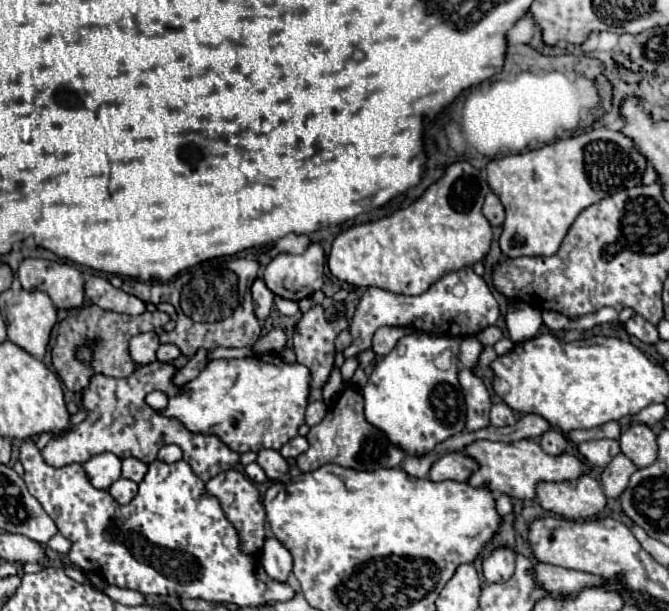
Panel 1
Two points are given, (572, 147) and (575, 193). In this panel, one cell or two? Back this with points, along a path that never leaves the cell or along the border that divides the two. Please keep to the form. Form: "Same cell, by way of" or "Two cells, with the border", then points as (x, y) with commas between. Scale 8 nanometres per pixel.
Same cell, by way of (564, 163)

